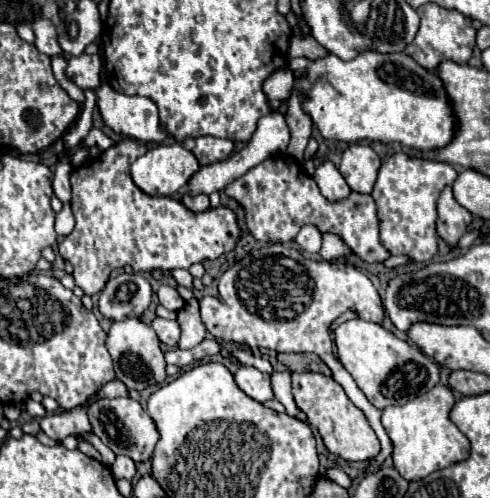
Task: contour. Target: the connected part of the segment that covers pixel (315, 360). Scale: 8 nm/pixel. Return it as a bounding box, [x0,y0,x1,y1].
[278,354,332,376]

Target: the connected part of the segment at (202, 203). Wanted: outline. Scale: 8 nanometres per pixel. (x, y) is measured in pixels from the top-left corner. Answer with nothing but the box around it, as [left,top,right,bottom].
[182,194,208,212]

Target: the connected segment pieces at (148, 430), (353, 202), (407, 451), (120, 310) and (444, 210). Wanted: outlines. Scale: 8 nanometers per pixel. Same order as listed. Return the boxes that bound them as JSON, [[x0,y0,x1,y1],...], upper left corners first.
[[88,398,158,462],[226,154,392,264],[382,384,470,482],[98,274,152,320],[436,186,472,246]]

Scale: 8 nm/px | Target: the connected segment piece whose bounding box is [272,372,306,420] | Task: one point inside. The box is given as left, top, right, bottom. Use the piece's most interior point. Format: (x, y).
(280, 380)

